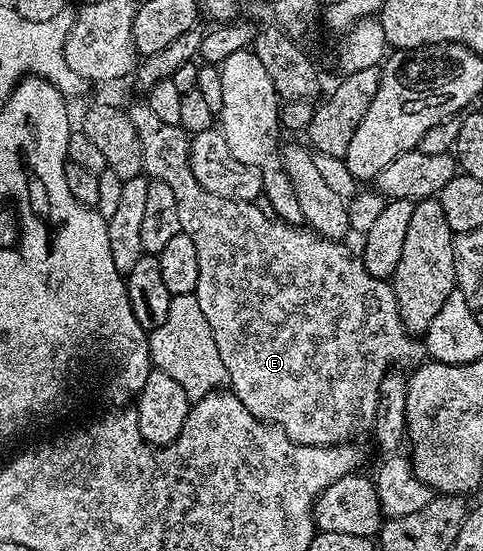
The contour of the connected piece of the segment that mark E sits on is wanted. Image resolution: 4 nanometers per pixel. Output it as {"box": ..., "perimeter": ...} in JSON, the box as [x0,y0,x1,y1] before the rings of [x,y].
{"box":[128,101,419,447],"perimeter":[[[141,101],[137,103],[134,107],[130,106],[128,108],[129,116],[131,121],[135,125],[135,133],[139,133],[139,145],[143,145],[143,165],[145,166],[144,174],[148,176],[149,179],[158,179],[159,181],[167,181],[167,185],[171,185],[172,191],[175,193],[175,202],[179,205],[179,225],[181,226],[181,234],[191,237],[191,242],[195,244],[195,253],[199,257],[199,281],[197,282],[196,296],[199,301],[199,309],[203,309],[203,317],[207,317],[207,325],[211,325],[211,337],[215,337],[215,349],[219,349],[219,361],[223,361],[225,366],[225,373],[228,382],[233,382],[231,384],[231,390],[234,395],[237,395],[243,405],[247,405],[247,409],[253,415],[257,416],[259,419],[266,420],[287,433],[289,439],[293,439],[297,443],[306,443],[307,445],[315,445],[316,447],[327,447],[331,443],[344,443],[350,438],[349,435],[353,431],[353,426],[356,425],[360,419],[368,420],[370,416],[374,414],[377,403],[377,390],[379,389],[379,383],[387,379],[387,373],[385,370],[388,369],[392,363],[409,363],[417,355],[417,347],[419,351],[419,343],[417,343],[412,334],[406,331],[403,321],[401,320],[401,314],[397,308],[397,302],[395,301],[395,293],[393,292],[392,282],[383,279],[373,279],[369,274],[365,272],[365,266],[362,265],[360,258],[356,254],[353,255],[344,246],[346,245],[341,241],[334,241],[332,239],[322,239],[316,237],[314,234],[301,231],[298,226],[291,223],[282,223],[280,219],[276,217],[263,217],[263,213],[259,213],[256,202],[241,202],[235,199],[224,199],[221,196],[216,196],[215,193],[208,192],[207,189],[203,189],[199,181],[196,180],[194,173],[192,172],[191,165],[189,164],[189,145],[190,138],[186,135],[186,132],[181,129],[178,125],[167,125],[167,121],[162,121],[160,117],[155,117],[155,112],[149,108],[148,102]]]}

